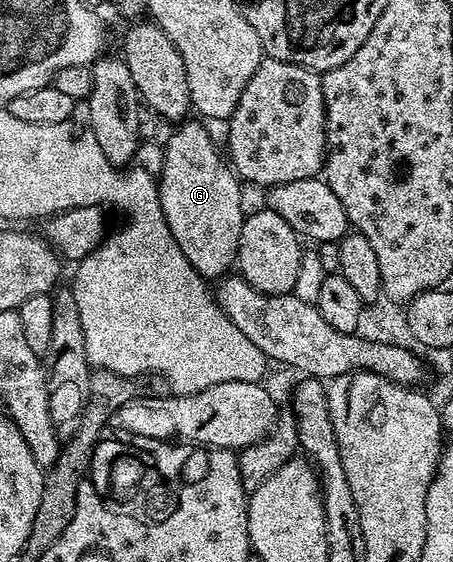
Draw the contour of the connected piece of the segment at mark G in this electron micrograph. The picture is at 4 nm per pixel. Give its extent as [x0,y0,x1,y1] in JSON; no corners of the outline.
[157,118,245,282]

